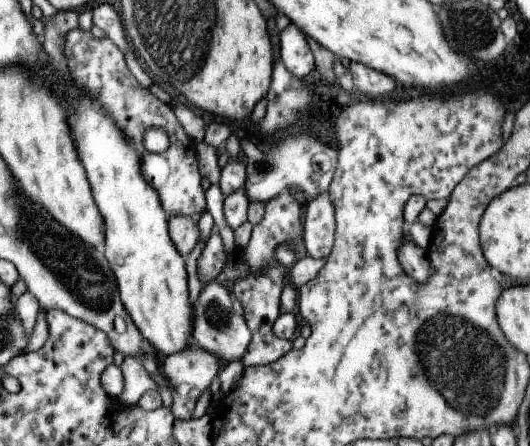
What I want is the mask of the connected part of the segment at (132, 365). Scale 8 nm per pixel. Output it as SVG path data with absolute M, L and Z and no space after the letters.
M124 355L120 364L124 387L115 400L122 406L136 405L138 398L146 391L156 388L156 384L148 376L139 358L133 355Z

